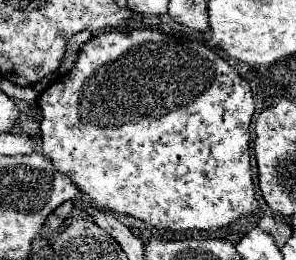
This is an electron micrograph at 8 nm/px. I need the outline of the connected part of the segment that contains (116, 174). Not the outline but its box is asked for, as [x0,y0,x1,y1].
[38,29,260,231]

